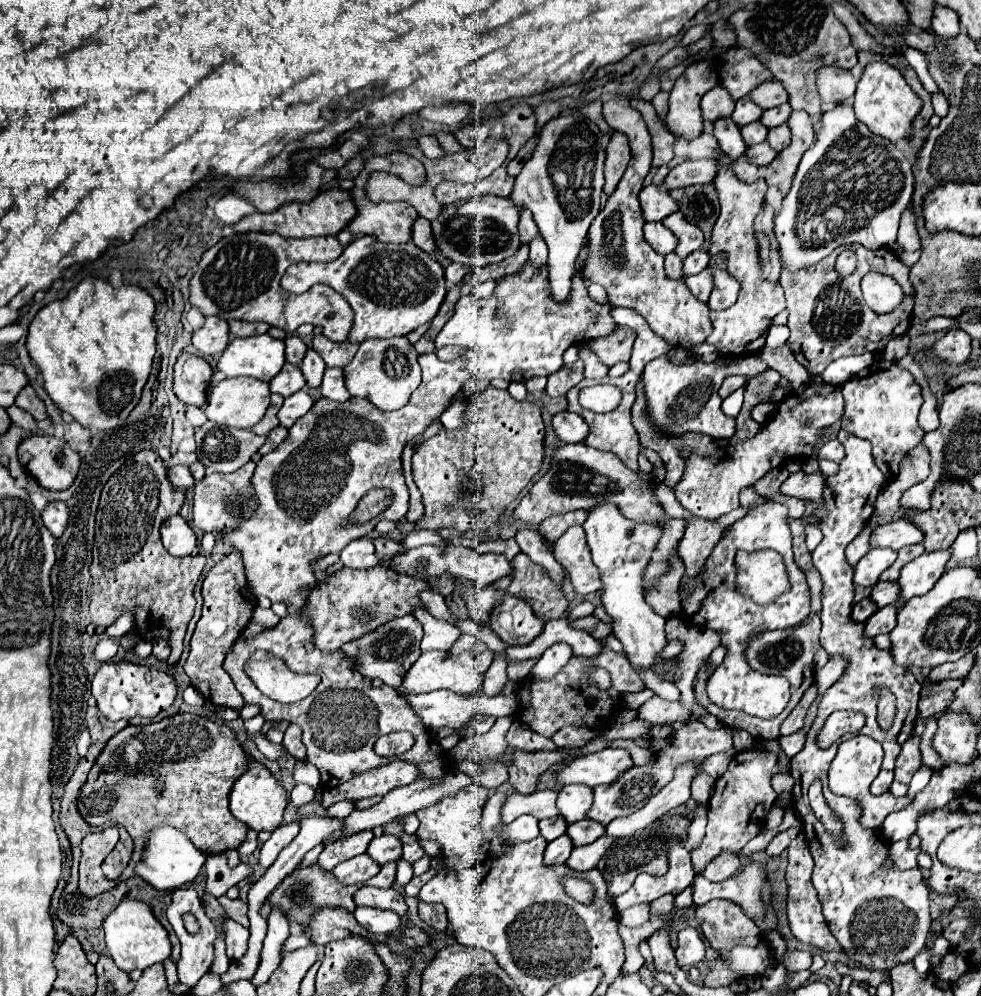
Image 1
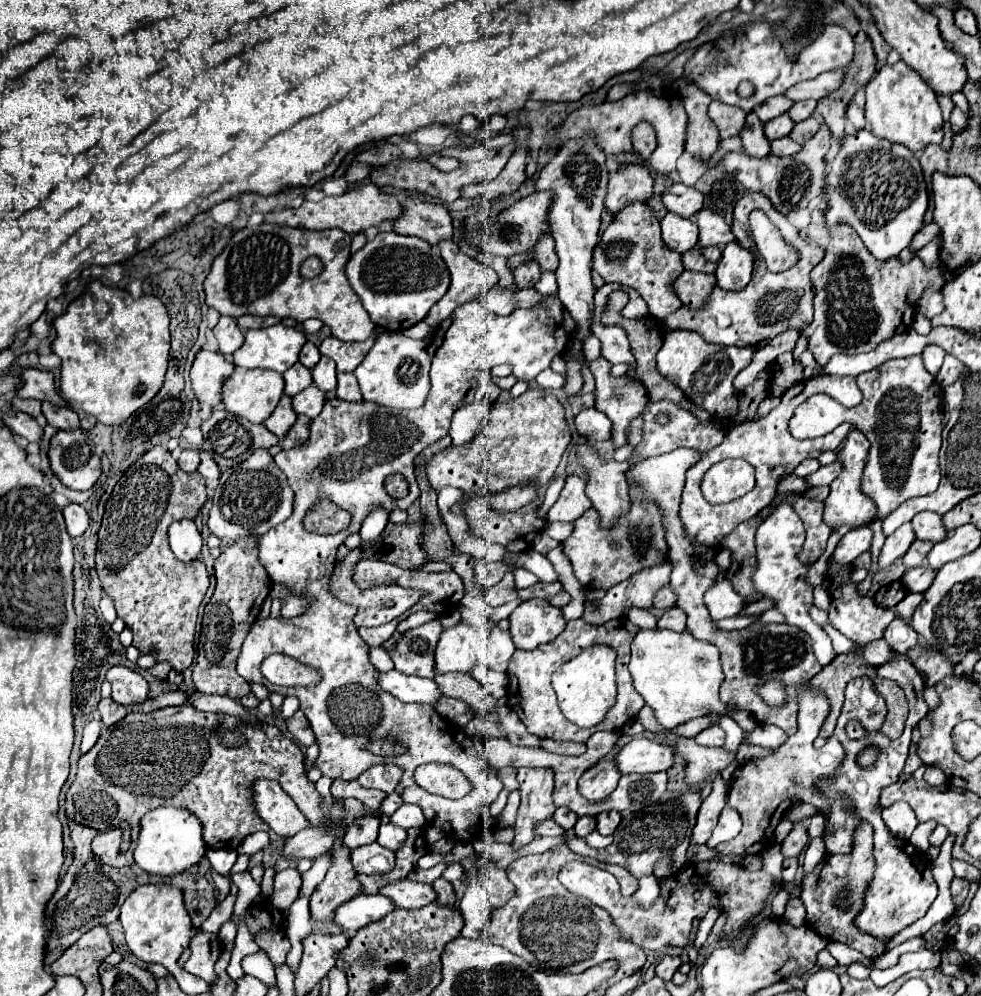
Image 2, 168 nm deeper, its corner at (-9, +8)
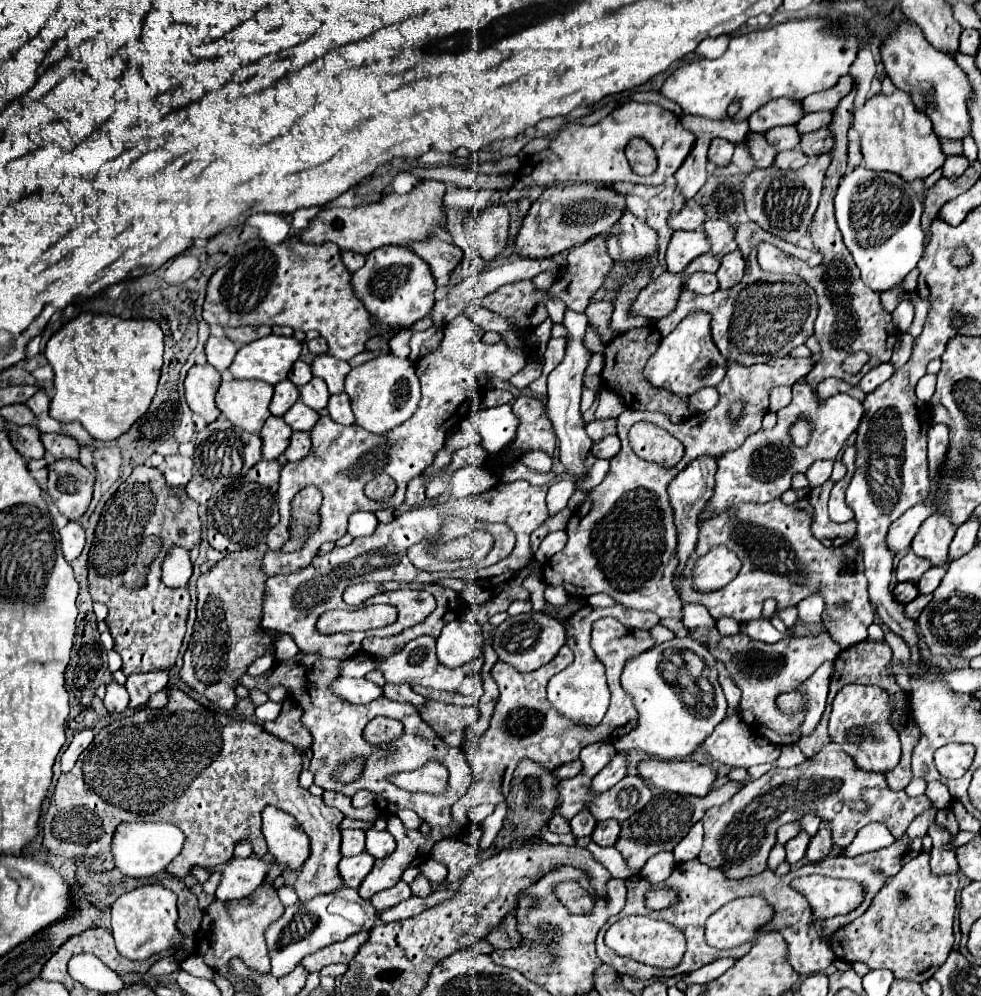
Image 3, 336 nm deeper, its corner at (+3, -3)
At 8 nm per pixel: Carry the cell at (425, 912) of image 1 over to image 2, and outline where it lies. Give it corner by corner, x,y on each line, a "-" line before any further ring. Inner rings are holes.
436,879
434,883
432,883
432,887
434,887
434,891
436,891
436,903
440,903
440,905
446,905
446,907
452,907
454,903
456,903
456,895
454,895
454,889
452,889
452,885
446,881
446,879

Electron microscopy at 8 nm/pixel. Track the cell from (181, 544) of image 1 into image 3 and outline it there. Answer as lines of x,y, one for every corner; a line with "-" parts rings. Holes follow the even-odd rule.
174,548
174,552
164,558
162,582
168,588
184,588
190,576
192,576
190,552
184,552
184,548

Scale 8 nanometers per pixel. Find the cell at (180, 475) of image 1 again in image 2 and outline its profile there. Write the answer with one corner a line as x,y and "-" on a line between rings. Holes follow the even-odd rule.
182,451
178,457
178,465
182,471
196,471
200,465
200,453
198,451

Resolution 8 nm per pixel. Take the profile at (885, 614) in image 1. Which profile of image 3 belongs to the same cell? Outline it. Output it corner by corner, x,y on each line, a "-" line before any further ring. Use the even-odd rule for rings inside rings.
920,594
916,600
908,602
908,604
906,604
906,612
908,612
908,616
910,616
912,620
918,620
918,616
920,616
922,610
930,604
930,600
932,600
932,594

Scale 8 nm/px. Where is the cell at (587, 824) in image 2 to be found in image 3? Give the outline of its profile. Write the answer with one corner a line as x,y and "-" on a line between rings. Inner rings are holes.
578,812
572,820
570,820
570,824
572,824
572,834
574,836
588,836
588,834
592,834
592,830
596,828
596,818
590,814
590,812

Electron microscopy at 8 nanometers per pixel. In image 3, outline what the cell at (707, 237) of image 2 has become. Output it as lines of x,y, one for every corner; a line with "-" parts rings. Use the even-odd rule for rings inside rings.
706,220
704,222
704,232
712,244
712,254
714,256
724,256
732,250
738,248
734,234
736,228
732,224
728,224
726,220

